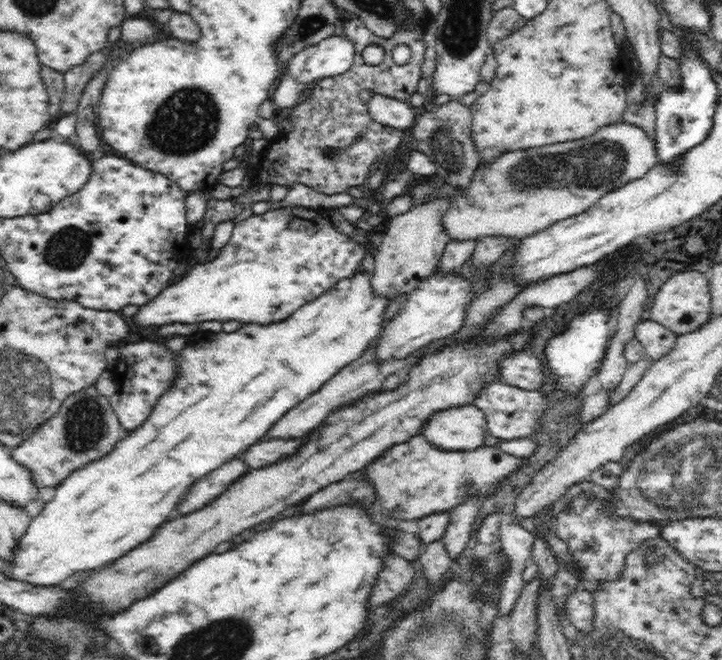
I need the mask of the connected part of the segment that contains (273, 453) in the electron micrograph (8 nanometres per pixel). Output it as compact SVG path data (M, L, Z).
M304 437L295 439L264 438L248 446L244 453L238 455L240 461L244 461L246 472L248 470L261 469L280 461L282 456L294 454L298 446L304 445Z

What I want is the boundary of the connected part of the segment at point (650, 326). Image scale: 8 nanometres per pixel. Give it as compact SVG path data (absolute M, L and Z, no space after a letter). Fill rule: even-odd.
M646 320L637 325L635 337L644 346L648 358L657 361L673 348L677 334L652 320Z

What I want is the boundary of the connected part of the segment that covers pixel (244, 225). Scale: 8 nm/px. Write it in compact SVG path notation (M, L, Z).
M290 206L290 208L280 207L279 209L270 209L263 213L256 213L249 218L235 224L232 236L230 236L228 243L222 248L222 252L213 258L211 262L207 264L198 264L194 266L190 273L180 277L168 287L164 288L162 292L155 299L149 300L147 304L139 307L139 310L134 316L130 317L132 320L133 328L148 328L149 326L168 326L168 324L176 324L177 322L184 322L184 324L192 324L192 322L206 322L206 320L220 320L220 322L226 322L226 320L238 320L246 323L270 324L272 322L279 323L280 321L287 320L296 310L304 307L311 300L322 296L329 289L332 289L334 285L338 284L340 280L348 280L357 273L357 269L361 267L362 261L365 257L365 250L361 244L354 241L340 232L336 232L330 222L328 222L328 216L324 214L324 210L304 210L304 208L296 208L296 206Z

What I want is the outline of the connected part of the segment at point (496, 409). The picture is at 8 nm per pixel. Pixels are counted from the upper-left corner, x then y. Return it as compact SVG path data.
M500 380L486 385L473 400L473 405L485 412L489 434L505 440L514 440L528 436L536 436L542 428L541 418L548 410L548 397L538 391L526 391Z

